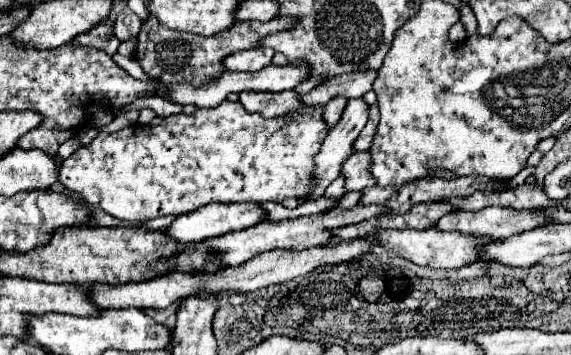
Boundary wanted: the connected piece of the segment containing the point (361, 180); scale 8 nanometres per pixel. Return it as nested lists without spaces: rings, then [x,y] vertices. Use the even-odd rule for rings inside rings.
[[[354,152],[342,164],[342,176],[344,176],[344,188],[348,192],[374,186],[376,182],[374,182],[374,176],[370,174],[370,154],[368,152]]]

